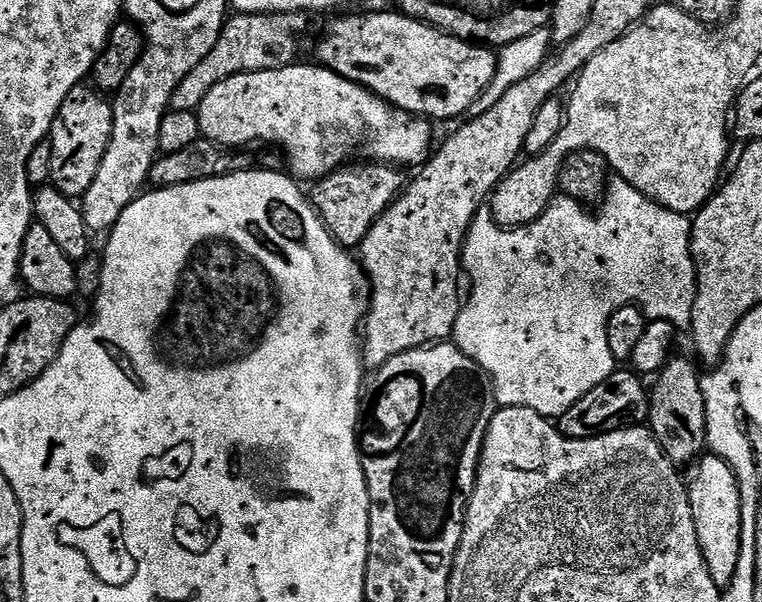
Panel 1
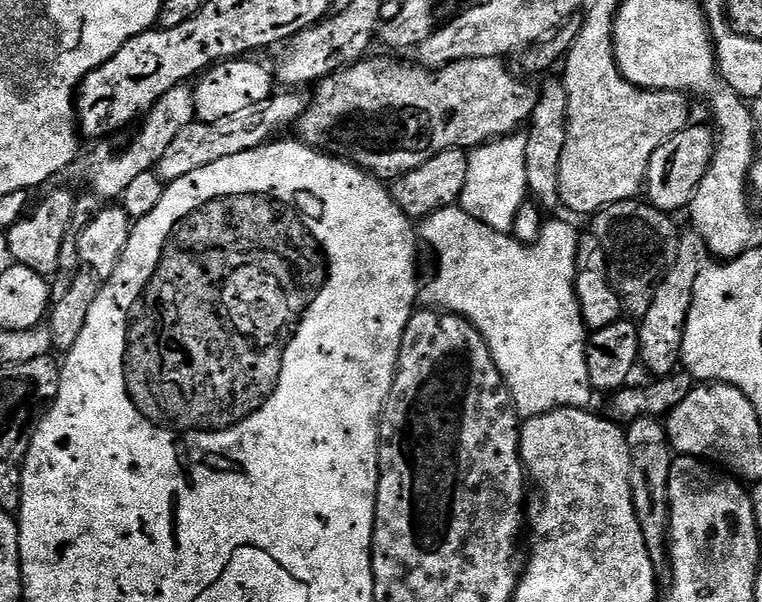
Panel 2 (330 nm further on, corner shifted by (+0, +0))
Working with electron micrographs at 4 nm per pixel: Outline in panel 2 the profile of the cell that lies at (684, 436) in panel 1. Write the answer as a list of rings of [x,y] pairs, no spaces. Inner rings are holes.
[[[681,231],[678,258],[671,270],[664,275],[660,285],[656,287],[654,302],[650,302],[650,310],[646,310],[646,314],[639,317],[639,363],[643,367],[645,364],[653,372],[651,374],[653,377],[671,376],[673,372],[677,371],[678,365],[681,363],[680,351],[684,341],[686,318],[694,294],[694,278],[698,278],[698,274],[703,270],[709,256],[710,253],[706,242],[702,242],[702,238],[696,231]]]

